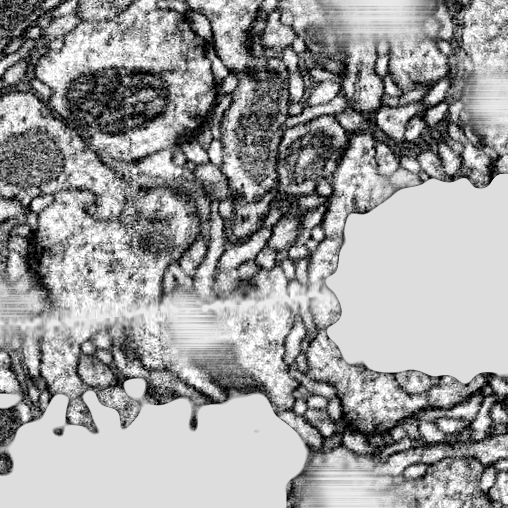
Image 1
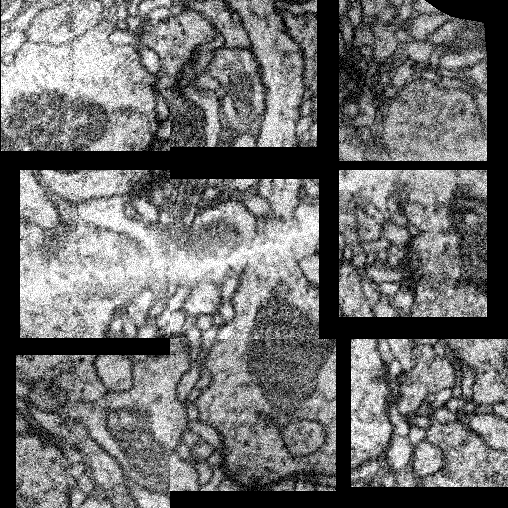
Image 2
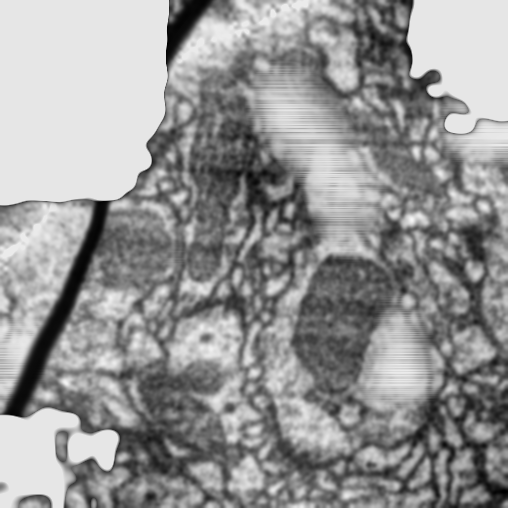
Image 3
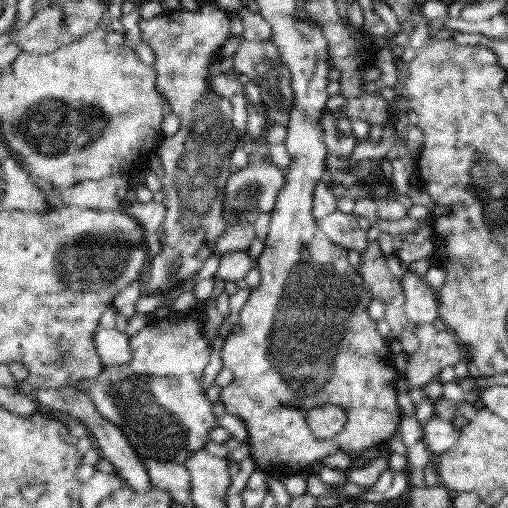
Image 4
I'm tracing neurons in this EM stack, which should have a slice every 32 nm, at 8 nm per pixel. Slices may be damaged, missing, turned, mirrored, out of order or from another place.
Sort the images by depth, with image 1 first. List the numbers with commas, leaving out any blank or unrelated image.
1, 2, 4, 3

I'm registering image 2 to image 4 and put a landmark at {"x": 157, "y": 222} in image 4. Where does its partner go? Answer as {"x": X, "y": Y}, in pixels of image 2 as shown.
{"x": 163, "y": 250}

